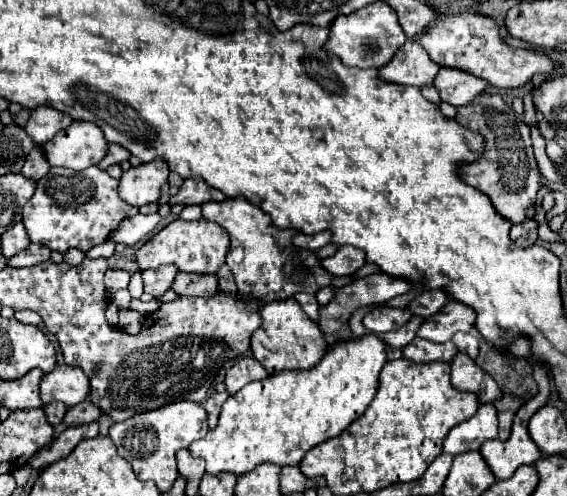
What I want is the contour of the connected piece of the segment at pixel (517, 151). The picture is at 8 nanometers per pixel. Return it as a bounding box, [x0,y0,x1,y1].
[455,92,543,224]

